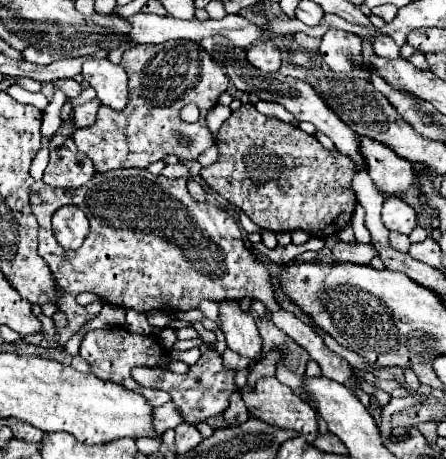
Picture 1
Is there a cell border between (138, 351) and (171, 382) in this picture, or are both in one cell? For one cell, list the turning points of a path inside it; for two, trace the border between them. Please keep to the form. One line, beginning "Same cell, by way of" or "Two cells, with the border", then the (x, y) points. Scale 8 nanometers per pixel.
Two cells, with the border (141, 386), (139, 383), (136, 383), (136, 381), (134, 381), (131, 376), (131, 372), (136, 367), (162, 366), (167, 368)

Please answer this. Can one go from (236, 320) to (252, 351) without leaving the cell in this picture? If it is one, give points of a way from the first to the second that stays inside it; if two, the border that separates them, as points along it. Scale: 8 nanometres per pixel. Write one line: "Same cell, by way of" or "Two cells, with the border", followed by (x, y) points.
Same cell, by way of (246, 335)

